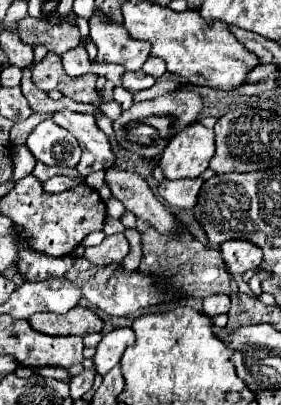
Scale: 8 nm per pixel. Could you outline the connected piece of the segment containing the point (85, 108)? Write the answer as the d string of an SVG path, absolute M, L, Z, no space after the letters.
M29 67L22 68L20 88L30 108L35 113L48 113L64 109L76 110L76 112L88 112L88 114L96 116L96 108L92 104L80 104L80 102L74 102L72 98L66 98L66 96L62 96L60 100L51 99L46 92L37 88L32 82Z

